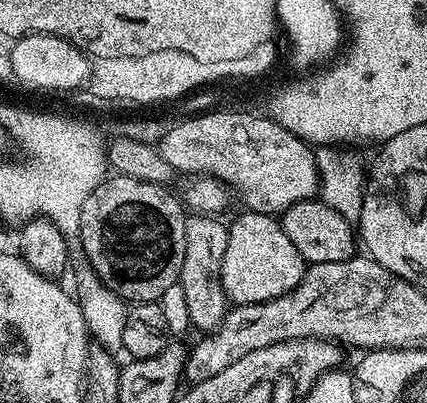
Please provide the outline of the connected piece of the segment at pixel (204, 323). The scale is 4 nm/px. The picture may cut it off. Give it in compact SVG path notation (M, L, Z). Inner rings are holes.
M193 214L185 220L185 251L179 279L179 291L185 297L185 310L201 332L216 330L231 303L221 283L223 256L227 253L229 227L222 219L208 214Z

